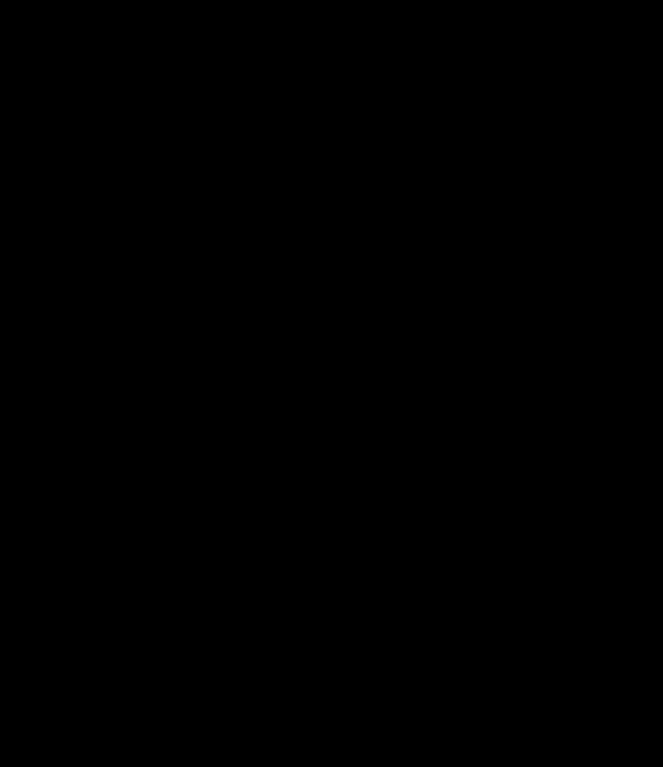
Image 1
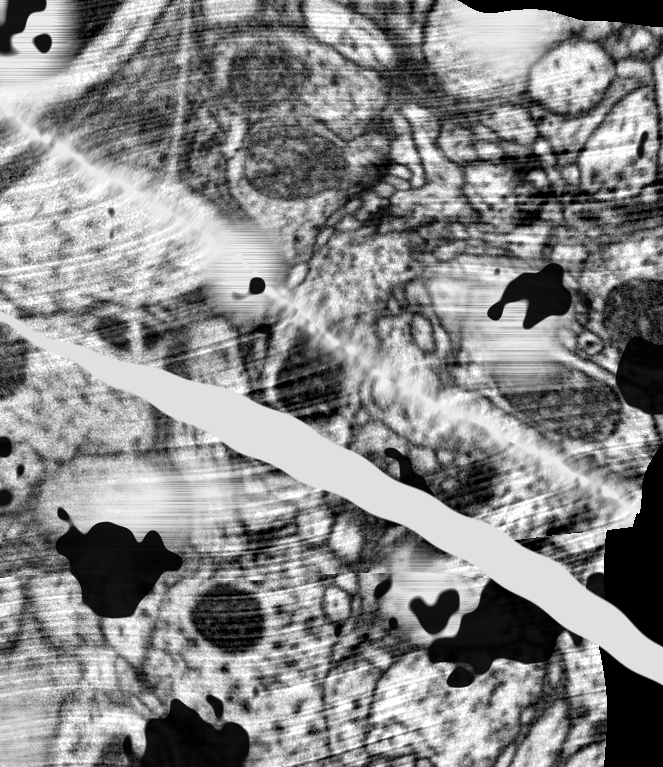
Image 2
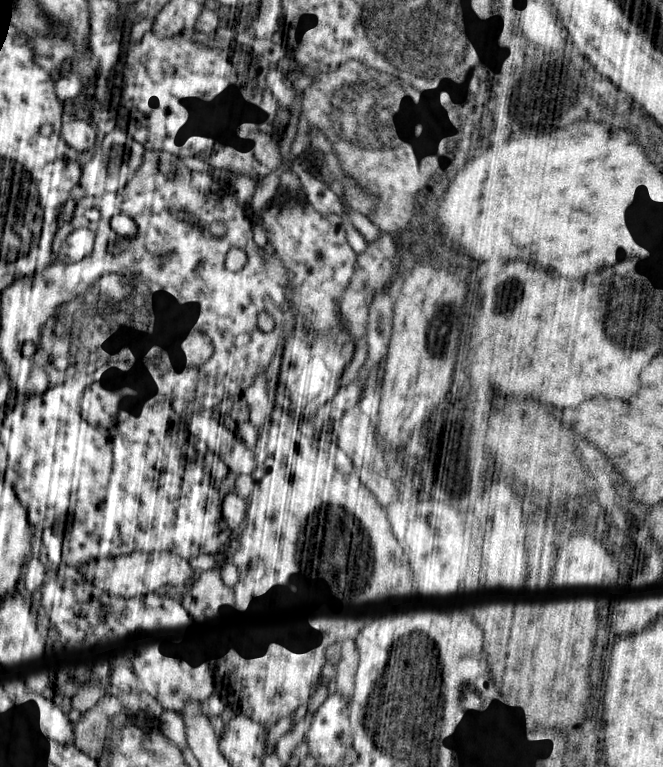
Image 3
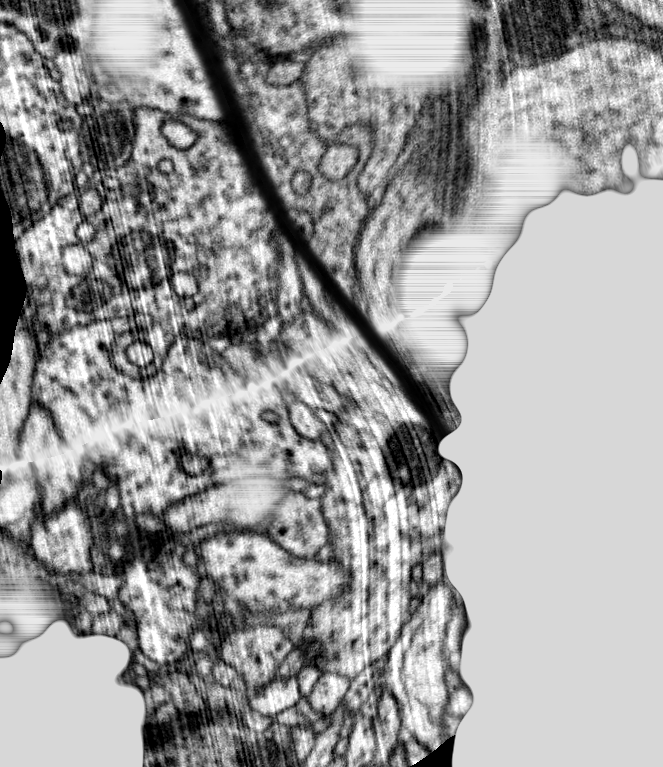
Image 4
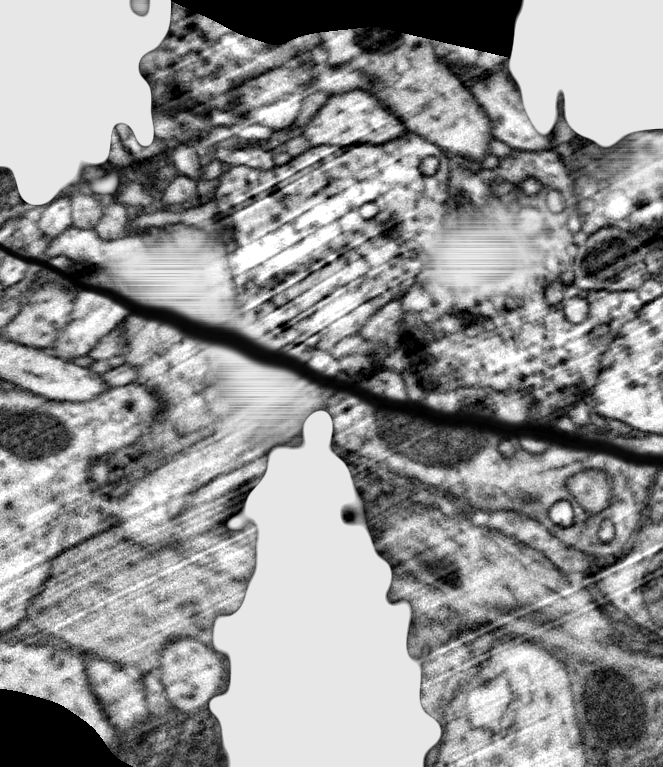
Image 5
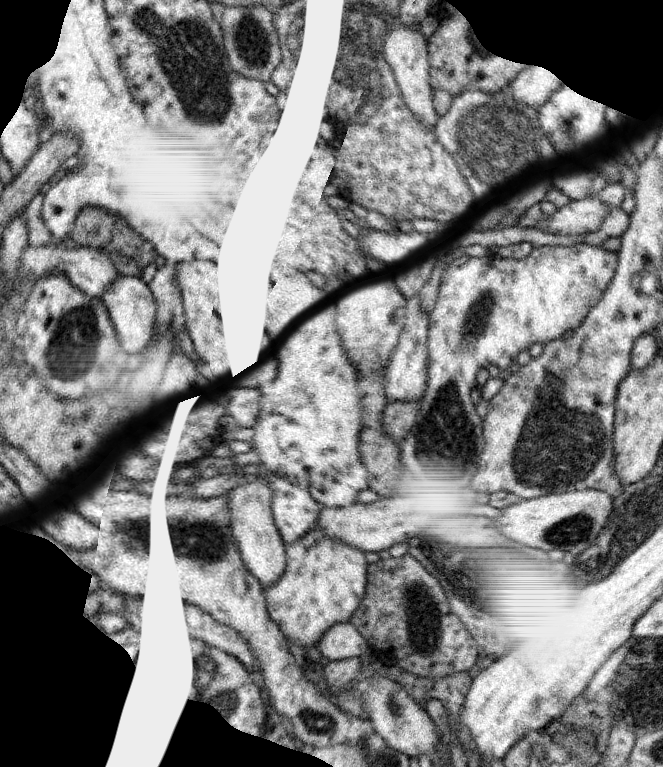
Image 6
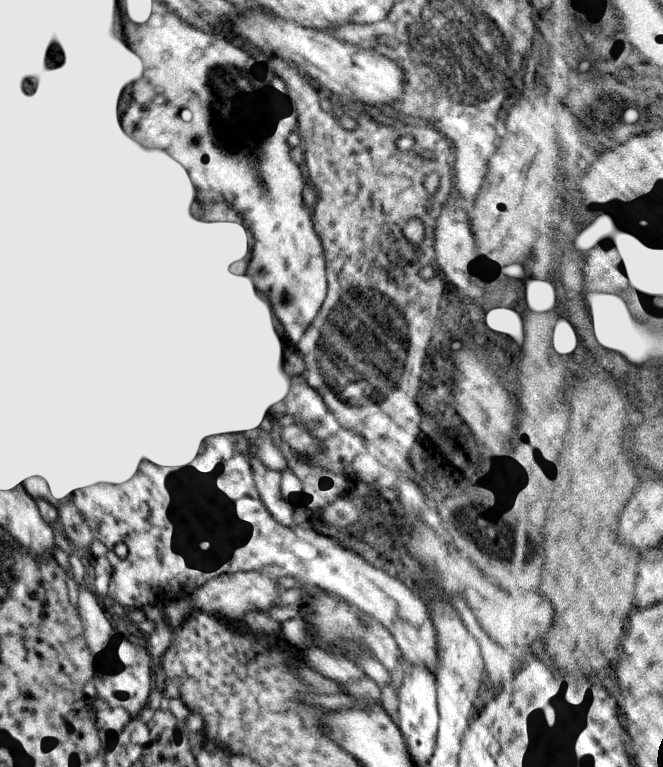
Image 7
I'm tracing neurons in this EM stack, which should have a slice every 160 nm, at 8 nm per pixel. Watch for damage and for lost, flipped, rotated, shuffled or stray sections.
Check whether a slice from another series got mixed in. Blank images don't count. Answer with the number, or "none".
6

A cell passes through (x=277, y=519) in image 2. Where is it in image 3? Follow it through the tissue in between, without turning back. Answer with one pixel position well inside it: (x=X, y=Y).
(x=354, y=432)

